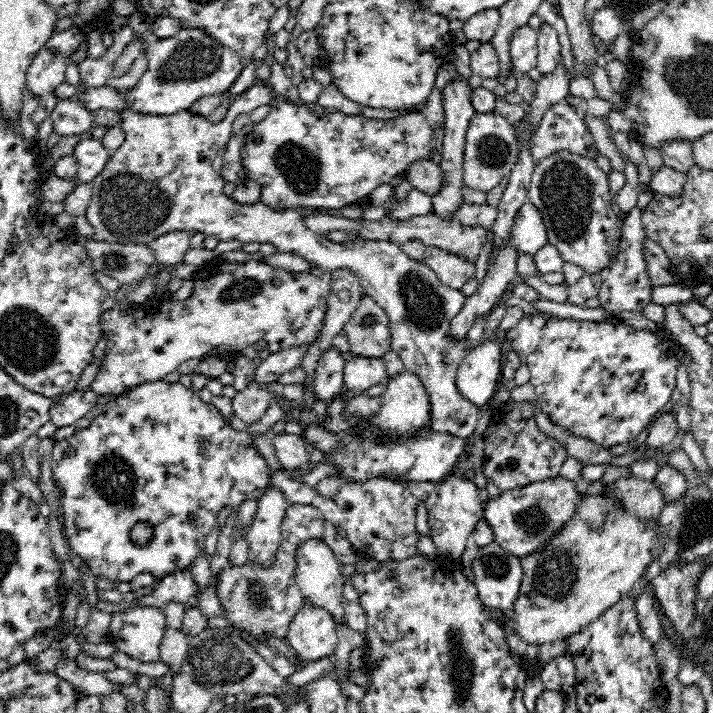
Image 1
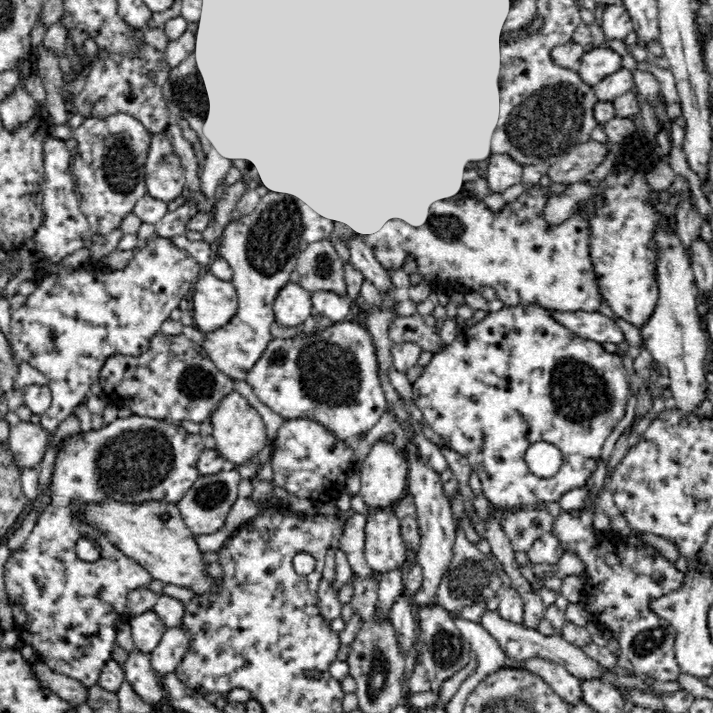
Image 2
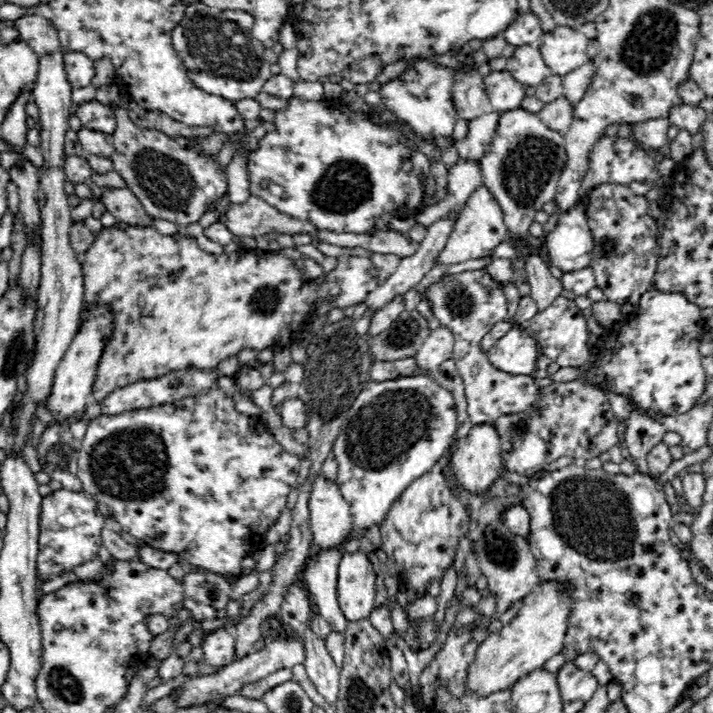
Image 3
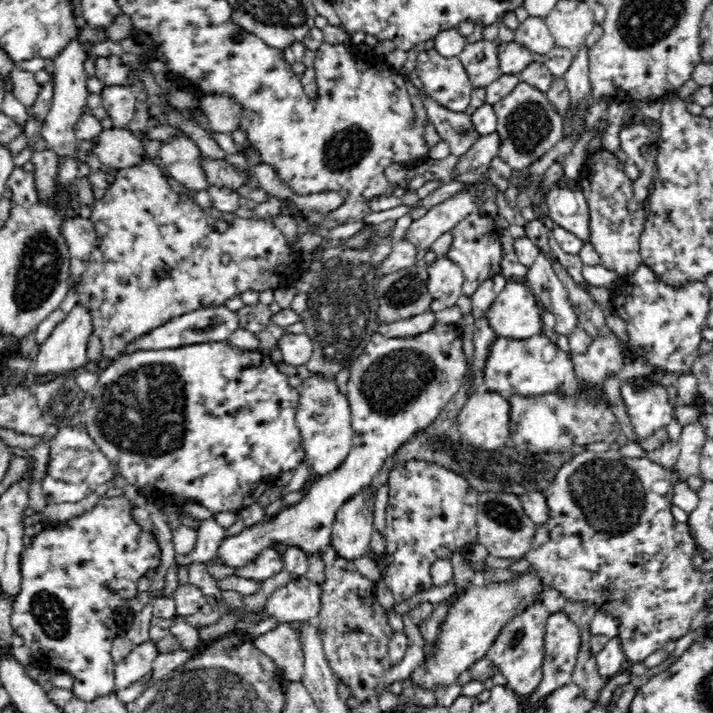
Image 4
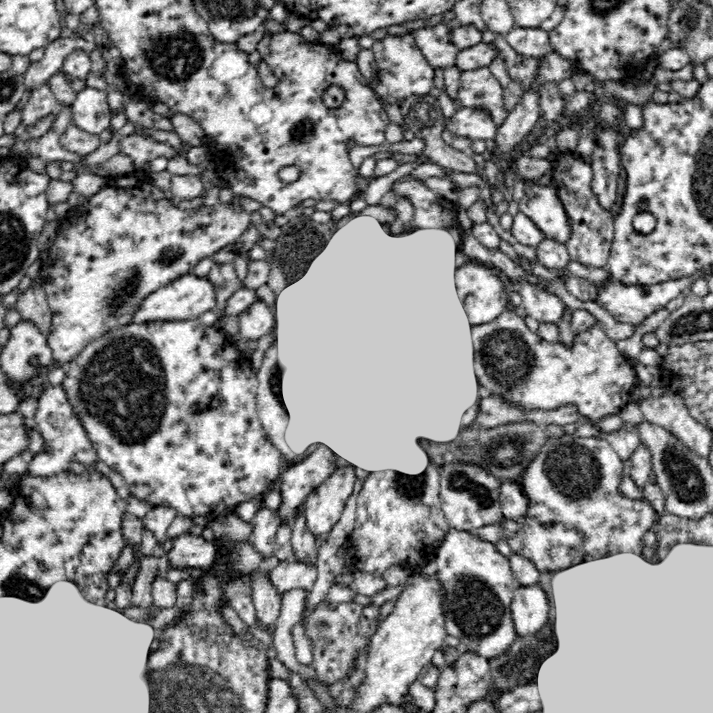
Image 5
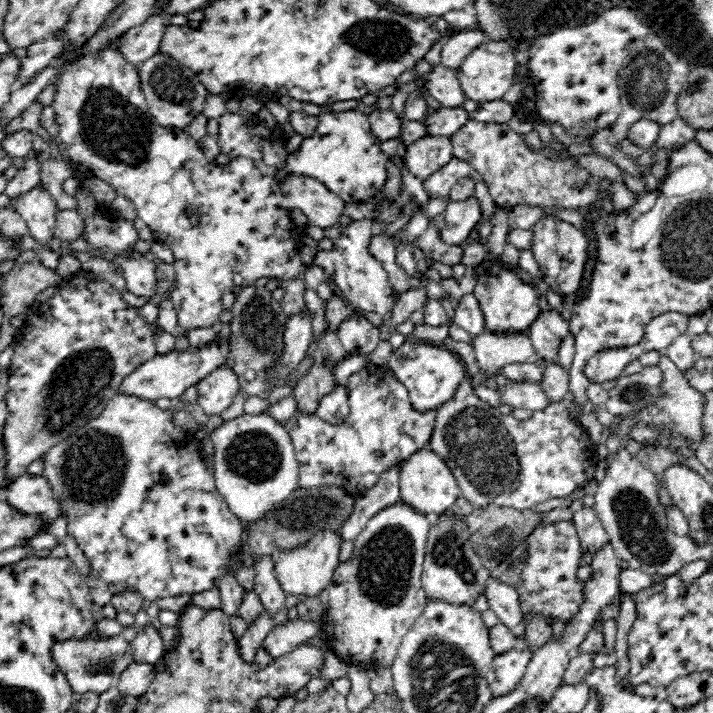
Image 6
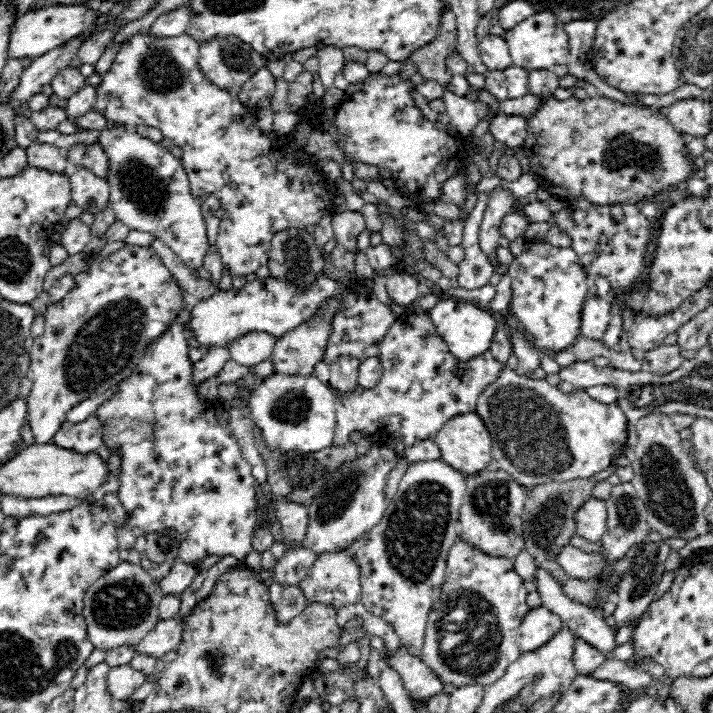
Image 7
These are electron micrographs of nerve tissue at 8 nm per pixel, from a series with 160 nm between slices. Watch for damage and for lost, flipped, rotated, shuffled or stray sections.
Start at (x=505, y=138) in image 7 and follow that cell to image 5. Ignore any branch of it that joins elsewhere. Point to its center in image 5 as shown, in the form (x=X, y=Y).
(x=468, y=123)

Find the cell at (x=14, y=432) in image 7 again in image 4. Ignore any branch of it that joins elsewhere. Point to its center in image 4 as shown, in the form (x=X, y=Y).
(x=66, y=348)

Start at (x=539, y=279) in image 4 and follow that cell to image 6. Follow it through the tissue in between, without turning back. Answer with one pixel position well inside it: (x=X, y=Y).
(x=522, y=395)

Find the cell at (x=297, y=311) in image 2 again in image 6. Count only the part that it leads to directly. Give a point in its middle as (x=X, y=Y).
(x=361, y=336)

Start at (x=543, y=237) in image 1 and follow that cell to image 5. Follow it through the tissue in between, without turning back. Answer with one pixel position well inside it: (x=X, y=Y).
(x=541, y=205)

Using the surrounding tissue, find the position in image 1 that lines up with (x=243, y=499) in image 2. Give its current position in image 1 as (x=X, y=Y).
(x=456, y=572)

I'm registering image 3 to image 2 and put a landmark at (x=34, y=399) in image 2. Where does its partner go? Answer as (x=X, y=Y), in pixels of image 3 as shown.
(x=677, y=448)

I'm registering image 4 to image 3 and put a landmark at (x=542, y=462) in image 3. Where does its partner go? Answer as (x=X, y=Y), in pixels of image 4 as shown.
(x=551, y=439)

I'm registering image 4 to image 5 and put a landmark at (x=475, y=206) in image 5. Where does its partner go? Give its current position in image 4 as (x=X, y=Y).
(x=510, y=222)

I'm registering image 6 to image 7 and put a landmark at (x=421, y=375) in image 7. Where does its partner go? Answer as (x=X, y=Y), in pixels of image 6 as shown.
(x=383, y=414)

